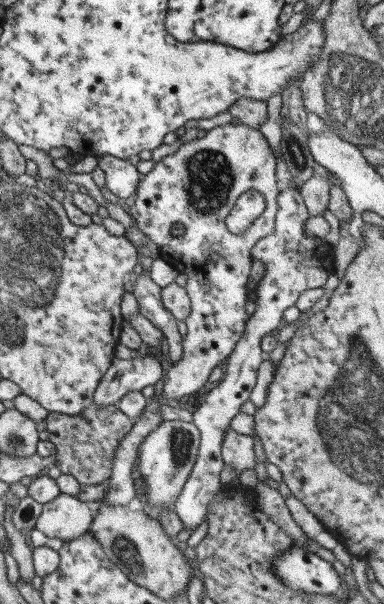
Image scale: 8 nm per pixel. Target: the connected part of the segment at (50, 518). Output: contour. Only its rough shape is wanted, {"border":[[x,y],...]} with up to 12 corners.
{"border":[[59,493],[33,528],[64,542],[85,533],[92,512]]}

